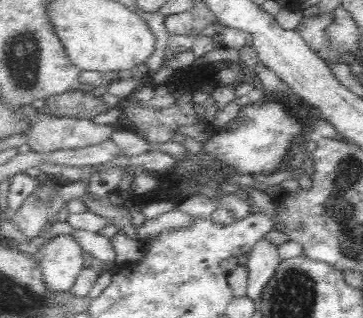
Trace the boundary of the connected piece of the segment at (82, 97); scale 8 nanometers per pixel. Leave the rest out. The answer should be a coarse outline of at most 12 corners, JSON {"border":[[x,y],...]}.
{"border":[[84,89],[46,100],[45,113],[92,119],[108,105]]}

